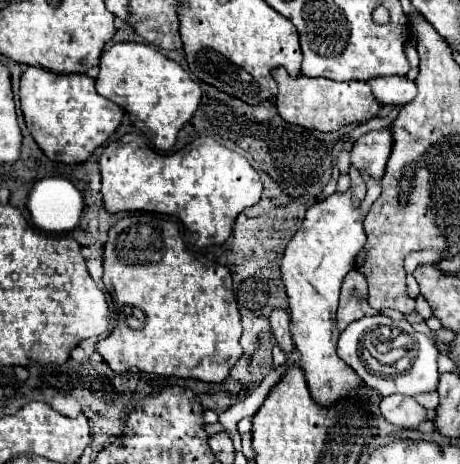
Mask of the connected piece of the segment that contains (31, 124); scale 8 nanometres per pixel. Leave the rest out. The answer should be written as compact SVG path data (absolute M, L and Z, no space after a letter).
M32 68L20 80L20 108L26 126L42 152L64 164L82 164L120 126L124 110L102 98L94 90L94 80L86 74L54 74L46 68Z

